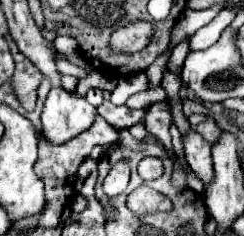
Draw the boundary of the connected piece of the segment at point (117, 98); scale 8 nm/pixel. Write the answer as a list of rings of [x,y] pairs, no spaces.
[[[138,72],[134,76],[124,76],[124,78],[120,78],[120,82],[118,82],[110,100],[116,106],[122,106],[132,94],[142,92],[142,90],[148,90],[148,76],[144,72]]]

